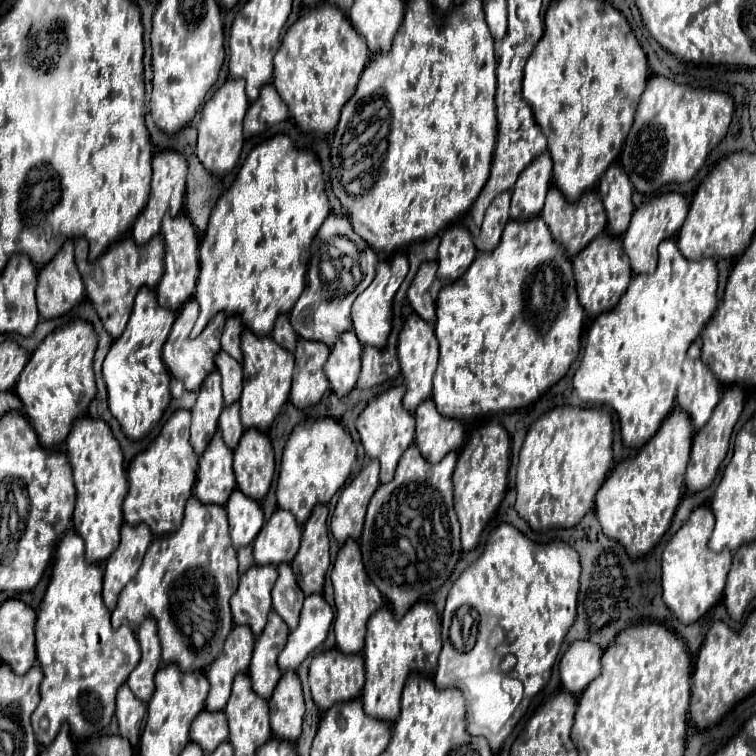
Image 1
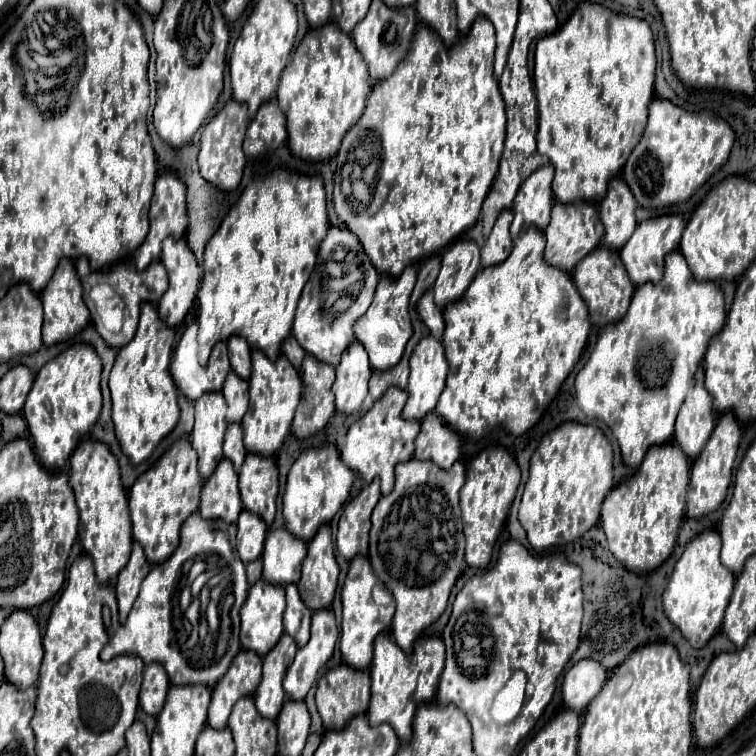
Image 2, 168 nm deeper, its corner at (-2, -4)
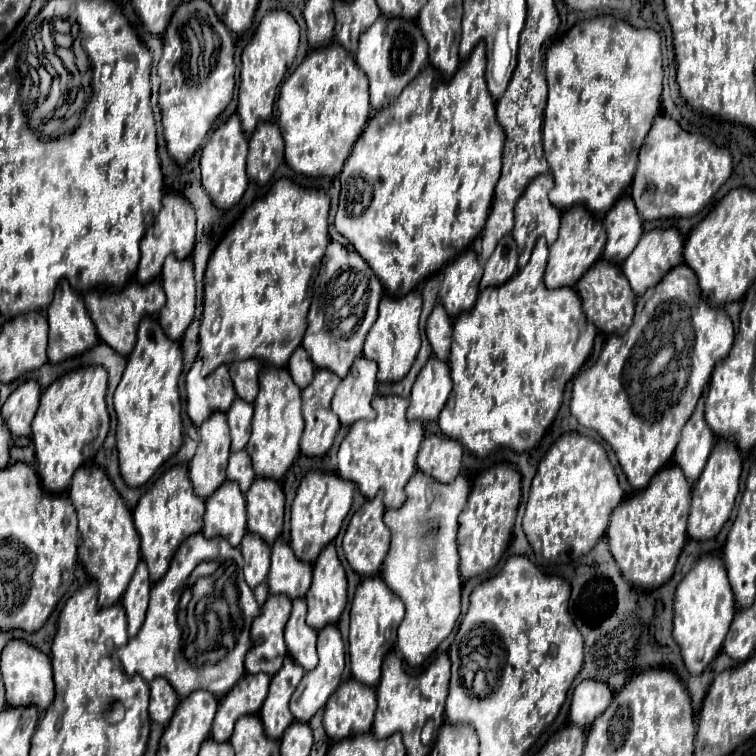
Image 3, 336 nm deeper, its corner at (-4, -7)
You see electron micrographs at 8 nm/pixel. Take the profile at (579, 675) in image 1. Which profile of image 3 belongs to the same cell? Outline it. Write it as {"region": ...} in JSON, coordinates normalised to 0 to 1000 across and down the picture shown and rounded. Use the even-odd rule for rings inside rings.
{"region":[[[770,899],[757,915],[754,952],[762,960],[778,963],[788,947],[804,937],[810,921],[812,915],[804,910],[804,905],[794,905],[794,899]]]}

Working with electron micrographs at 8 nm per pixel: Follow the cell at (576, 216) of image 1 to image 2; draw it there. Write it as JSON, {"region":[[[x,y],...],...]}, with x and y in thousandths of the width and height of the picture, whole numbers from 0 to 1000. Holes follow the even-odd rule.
{"region":[[[759,266],[754,271],[735,269],[730,276],[728,298],[722,303],[722,316],[725,316],[722,335],[720,335],[722,348],[757,361],[762,348],[770,345],[780,332],[786,332],[794,324],[796,313],[799,313],[799,303],[796,303],[796,292],[791,287],[788,271],[775,266]]]}

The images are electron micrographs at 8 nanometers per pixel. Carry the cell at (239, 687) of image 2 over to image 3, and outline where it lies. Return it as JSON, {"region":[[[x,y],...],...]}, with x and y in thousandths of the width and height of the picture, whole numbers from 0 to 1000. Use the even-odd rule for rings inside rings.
{"region":[[[323,892],[317,905],[302,915],[288,934],[280,958],[280,976],[299,981],[307,974],[310,958],[323,944],[341,944],[354,918],[354,892]]]}

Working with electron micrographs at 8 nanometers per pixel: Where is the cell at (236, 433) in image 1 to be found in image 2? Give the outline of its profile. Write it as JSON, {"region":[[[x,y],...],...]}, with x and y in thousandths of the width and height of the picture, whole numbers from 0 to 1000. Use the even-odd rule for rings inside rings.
{"region":[[[315,560],[302,562],[299,583],[296,583],[296,604],[307,610],[310,620],[315,623],[325,607],[325,591],[320,586],[320,565]]]}

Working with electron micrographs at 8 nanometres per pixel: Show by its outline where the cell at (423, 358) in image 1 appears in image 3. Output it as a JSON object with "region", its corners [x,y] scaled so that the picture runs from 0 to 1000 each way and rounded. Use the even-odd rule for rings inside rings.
{"region":[[[571,471],[556,489],[545,511],[540,556],[558,556],[558,558],[579,556],[579,548],[587,540],[595,516],[598,516],[598,500],[593,479]]]}

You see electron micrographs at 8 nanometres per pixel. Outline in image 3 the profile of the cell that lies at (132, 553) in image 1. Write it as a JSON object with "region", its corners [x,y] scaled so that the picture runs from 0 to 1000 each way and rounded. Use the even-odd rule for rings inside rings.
{"region":[[[185,741],[183,751],[161,788],[161,802],[167,804],[167,815],[169,815],[169,841],[180,841],[180,836],[185,833],[185,828],[190,823],[198,778],[201,778],[201,770],[196,765],[196,751],[193,751],[190,741]]]}

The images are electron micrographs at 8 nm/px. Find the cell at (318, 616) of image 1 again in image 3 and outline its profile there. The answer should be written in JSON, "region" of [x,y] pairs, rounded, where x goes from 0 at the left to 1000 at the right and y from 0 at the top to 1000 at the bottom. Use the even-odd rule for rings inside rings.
{"region":[[[431,825],[431,831],[421,836],[421,881],[399,894],[399,899],[384,926],[384,939],[392,952],[407,955],[418,944],[418,939],[423,939],[431,931],[437,918],[450,905],[452,886],[455,886],[455,849],[450,844],[450,833],[444,831],[444,825]]]}

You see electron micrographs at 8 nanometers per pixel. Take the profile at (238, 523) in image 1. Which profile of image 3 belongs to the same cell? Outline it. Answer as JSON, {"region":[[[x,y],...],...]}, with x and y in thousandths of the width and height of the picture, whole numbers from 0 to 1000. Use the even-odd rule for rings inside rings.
{"region":[[[325,704],[317,720],[320,735],[323,735],[323,765],[331,778],[341,775],[352,767],[354,751],[357,751],[357,722],[352,717],[344,717],[344,712],[333,704]]]}

